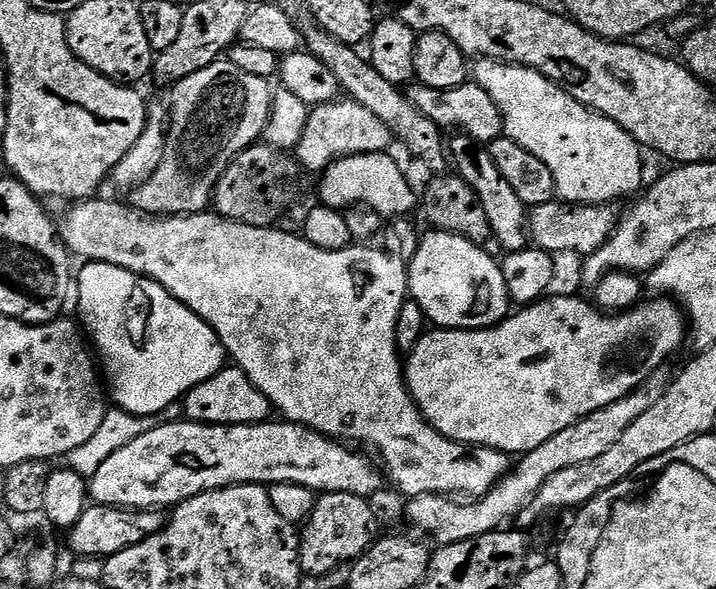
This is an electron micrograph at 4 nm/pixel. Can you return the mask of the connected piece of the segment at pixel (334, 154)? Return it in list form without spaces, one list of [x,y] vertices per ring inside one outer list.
[[[341,98],[328,104],[317,104],[309,111],[302,142],[298,142],[294,155],[300,161],[301,169],[308,171],[309,168],[320,174],[335,160],[371,152],[387,153],[391,144],[394,144],[392,131],[384,125],[382,118],[370,114],[370,110],[358,102]]]

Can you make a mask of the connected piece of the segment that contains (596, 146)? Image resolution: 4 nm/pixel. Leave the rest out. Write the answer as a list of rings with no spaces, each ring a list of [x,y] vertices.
[[[480,58],[474,64],[474,80],[482,86],[482,90],[486,90],[486,94],[490,94],[490,98],[494,98],[498,110],[502,110],[504,135],[518,142],[518,146],[530,150],[534,158],[542,158],[542,162],[550,166],[554,174],[557,197],[564,203],[597,206],[612,204],[623,196],[635,197],[645,187],[644,160],[640,157],[642,149],[636,139],[610,118],[582,106],[569,92],[565,92],[555,82],[538,74],[533,68]]]

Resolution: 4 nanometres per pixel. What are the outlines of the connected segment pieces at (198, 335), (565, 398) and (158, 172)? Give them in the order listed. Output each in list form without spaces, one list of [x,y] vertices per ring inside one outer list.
[[[88,262],[83,266],[80,276],[78,272],[75,277],[74,292],[77,297],[80,295],[80,312],[84,315],[82,324],[102,365],[111,399],[112,396],[116,399],[113,400],[115,407],[135,416],[159,416],[166,406],[183,401],[191,388],[206,382],[206,378],[214,378],[214,374],[225,368],[226,353],[218,334],[214,334],[202,317],[178,302],[178,298],[170,295],[161,284],[113,264]]]
[[[556,295],[513,311],[495,328],[425,331],[418,346],[407,353],[404,379],[413,402],[434,430],[463,444],[509,454],[529,452],[566,426],[574,426],[590,413],[643,389],[644,383],[683,346],[684,336],[686,340],[685,313],[671,298],[648,298],[626,312],[608,315],[595,303]]]
[[[226,58],[215,60],[210,66],[198,70],[198,74],[190,74],[185,80],[179,81],[172,90],[174,92],[172,94],[172,104],[170,103],[170,123],[168,126],[168,135],[164,141],[164,153],[161,154],[160,161],[156,163],[156,169],[138,187],[131,189],[131,207],[153,218],[197,216],[200,212],[209,211],[212,195],[216,192],[216,183],[220,181],[220,176],[226,170],[226,166],[230,166],[230,162],[234,162],[234,158],[238,154],[242,154],[242,150],[251,148],[253,144],[257,143],[263,137],[266,126],[268,125],[268,119],[272,113],[272,98],[274,95],[274,88],[271,88],[272,86],[267,80],[254,78],[254,74],[246,74],[243,70],[238,70],[238,66],[234,66]]]

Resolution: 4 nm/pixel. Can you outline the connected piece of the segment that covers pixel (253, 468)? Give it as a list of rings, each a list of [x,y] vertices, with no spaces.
[[[173,422],[158,426],[154,430],[150,430],[150,434],[142,434],[142,438],[134,438],[134,442],[130,442],[130,446],[122,446],[122,450],[118,450],[118,454],[112,454],[99,461],[100,466],[97,468],[96,473],[90,476],[88,480],[89,497],[91,497],[95,503],[105,504],[111,508],[168,510],[175,505],[181,504],[183,500],[189,500],[203,492],[213,492],[219,488],[232,488],[236,484],[262,484],[271,486],[273,484],[281,484],[282,482],[294,482],[298,486],[306,486],[312,489],[312,491],[317,494],[341,492],[342,494],[358,494],[365,498],[375,497],[375,492],[378,491],[380,487],[385,487],[386,477],[383,471],[381,471],[375,463],[372,465],[371,462],[367,460],[369,457],[365,455],[363,451],[357,450],[347,443],[332,440],[329,436],[324,436],[322,433],[310,430],[301,424],[290,424],[287,422],[279,422],[280,424],[272,423],[273,422],[265,422],[263,424],[193,424],[191,422]]]

